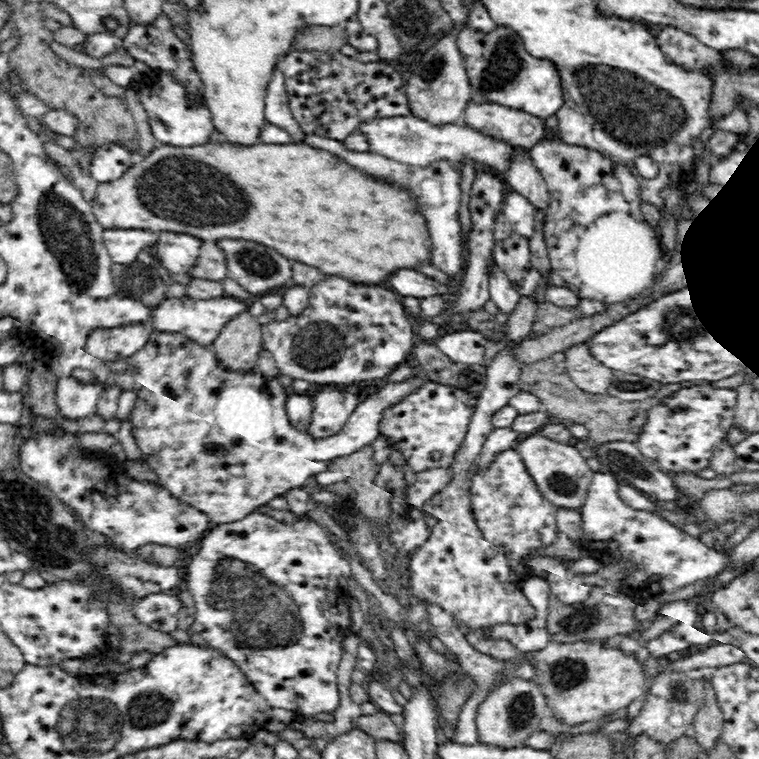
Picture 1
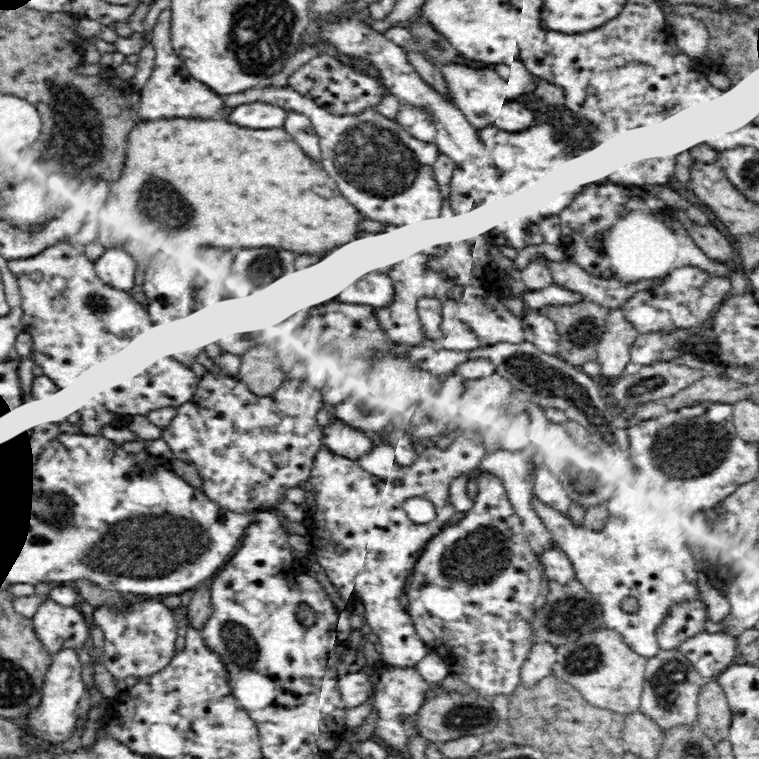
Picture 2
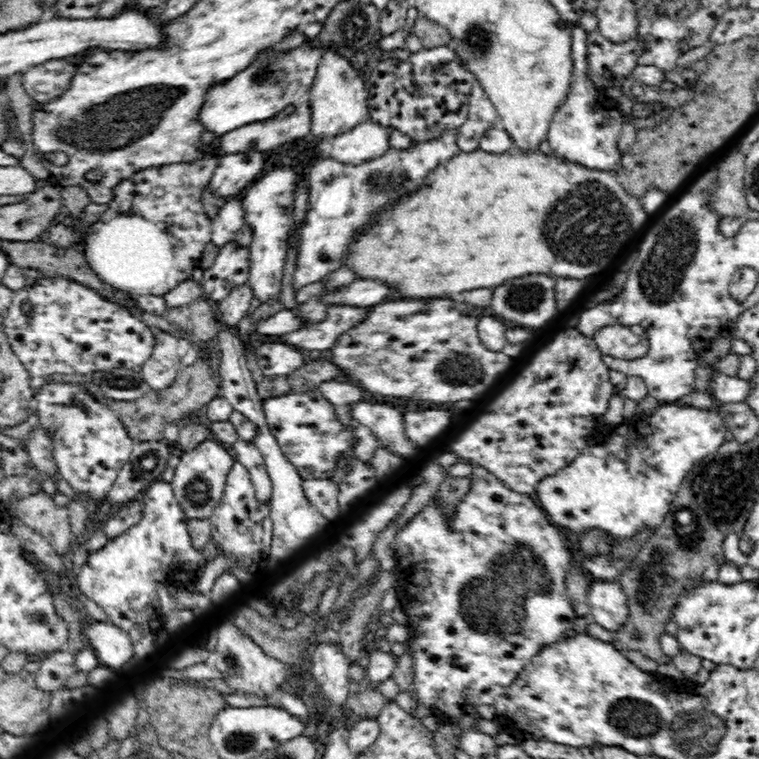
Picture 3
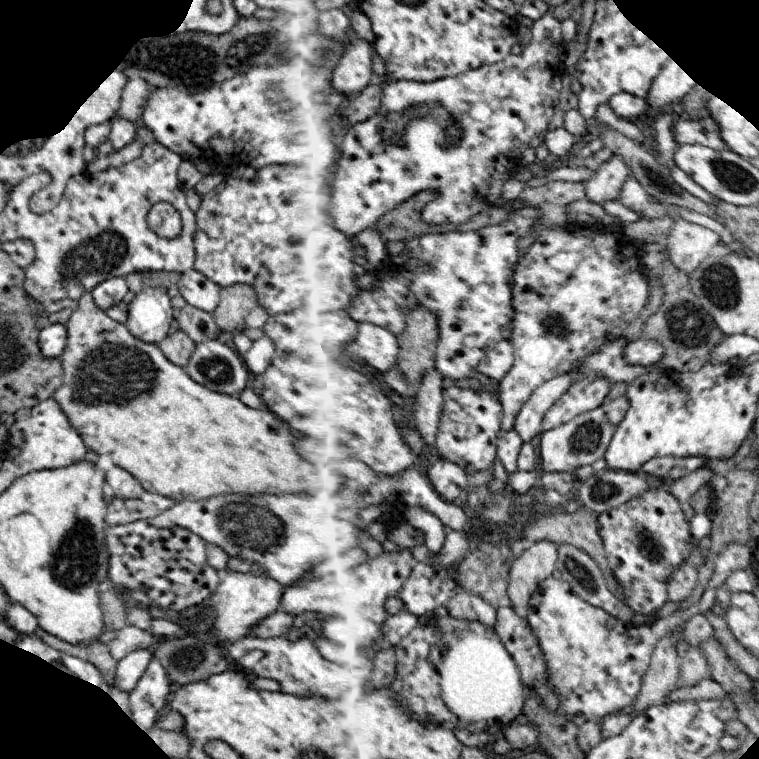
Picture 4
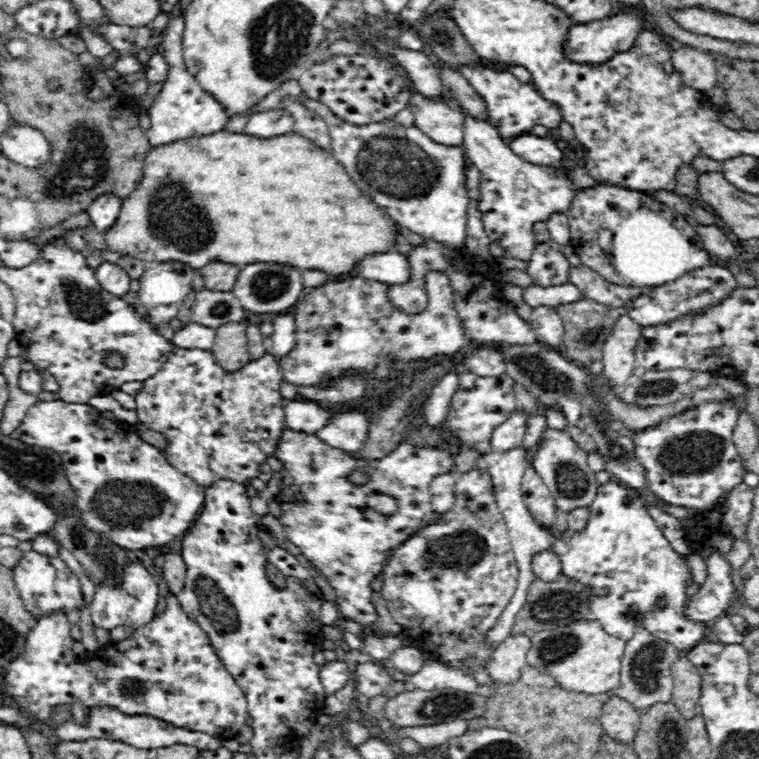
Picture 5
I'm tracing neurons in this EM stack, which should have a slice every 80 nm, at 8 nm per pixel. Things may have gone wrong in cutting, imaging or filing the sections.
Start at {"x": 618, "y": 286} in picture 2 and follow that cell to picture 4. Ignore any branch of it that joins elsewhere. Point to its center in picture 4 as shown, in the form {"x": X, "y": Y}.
{"x": 461, "y": 605}

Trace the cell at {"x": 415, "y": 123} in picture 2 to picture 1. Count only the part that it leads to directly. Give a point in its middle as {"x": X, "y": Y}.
{"x": 439, "y": 90}

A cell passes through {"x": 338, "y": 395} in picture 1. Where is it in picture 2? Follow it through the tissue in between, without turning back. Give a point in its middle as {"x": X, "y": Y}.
{"x": 384, "y": 461}

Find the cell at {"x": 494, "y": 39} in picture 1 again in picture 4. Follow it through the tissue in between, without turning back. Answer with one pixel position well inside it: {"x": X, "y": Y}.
{"x": 296, "y": 667}

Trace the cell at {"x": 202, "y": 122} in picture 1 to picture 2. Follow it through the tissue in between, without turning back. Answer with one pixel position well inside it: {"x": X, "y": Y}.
{"x": 172, "y": 92}

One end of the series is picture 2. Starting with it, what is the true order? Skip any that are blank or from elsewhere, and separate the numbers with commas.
2, 5, 4, 3, 1

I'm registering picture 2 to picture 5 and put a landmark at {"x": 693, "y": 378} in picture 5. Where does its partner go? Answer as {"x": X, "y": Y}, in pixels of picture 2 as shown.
{"x": 686, "y": 372}

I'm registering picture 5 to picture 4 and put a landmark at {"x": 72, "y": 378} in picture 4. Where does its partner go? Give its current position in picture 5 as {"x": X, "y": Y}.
{"x": 150, "y": 185}

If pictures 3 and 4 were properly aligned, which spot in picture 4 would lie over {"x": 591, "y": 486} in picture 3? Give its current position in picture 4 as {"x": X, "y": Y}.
{"x": 281, "y": 133}

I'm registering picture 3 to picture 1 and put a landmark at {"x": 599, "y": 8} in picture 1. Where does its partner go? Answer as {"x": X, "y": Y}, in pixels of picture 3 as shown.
{"x": 144, "y": 31}

